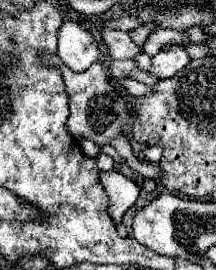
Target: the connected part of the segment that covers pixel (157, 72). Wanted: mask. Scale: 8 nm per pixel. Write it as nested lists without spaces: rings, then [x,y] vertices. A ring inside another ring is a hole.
[[[174,45],[166,51],[160,51],[156,57],[152,57],[152,65],[150,65],[148,73],[156,79],[168,79],[168,77],[176,75],[184,65],[188,65],[188,61],[190,61],[188,53],[182,47]]]

